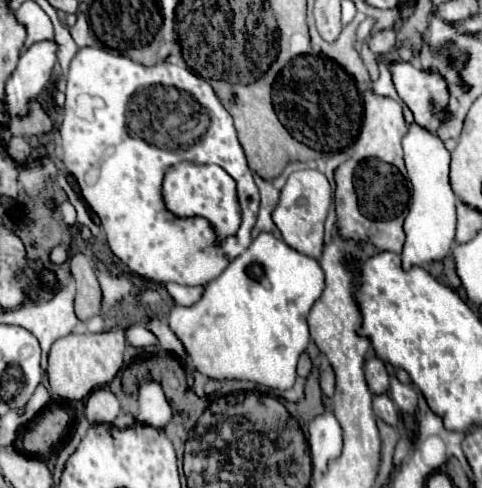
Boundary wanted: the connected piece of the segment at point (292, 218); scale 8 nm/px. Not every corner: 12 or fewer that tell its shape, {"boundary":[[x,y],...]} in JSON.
{"boundary":[[299,169],[273,221],[287,245],[319,259],[331,185]]}

